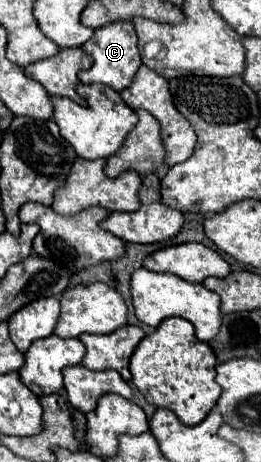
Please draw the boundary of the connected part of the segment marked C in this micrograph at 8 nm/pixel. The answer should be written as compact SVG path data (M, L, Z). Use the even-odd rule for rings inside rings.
M129 20L125 22L111 22L109 26L101 26L93 32L93 38L83 44L83 50L93 58L93 66L89 70L81 70L79 80L85 84L105 84L117 92L131 84L137 68L141 66L141 54L137 48L137 34Z

